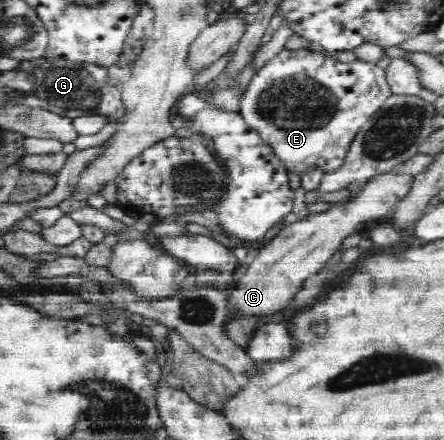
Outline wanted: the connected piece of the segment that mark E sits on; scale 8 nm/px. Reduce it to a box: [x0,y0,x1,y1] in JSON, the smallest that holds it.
[240,48,394,179]

